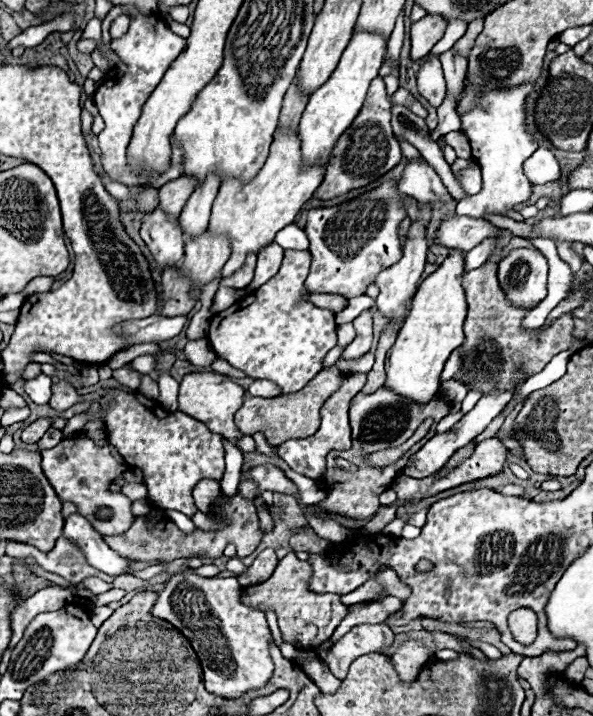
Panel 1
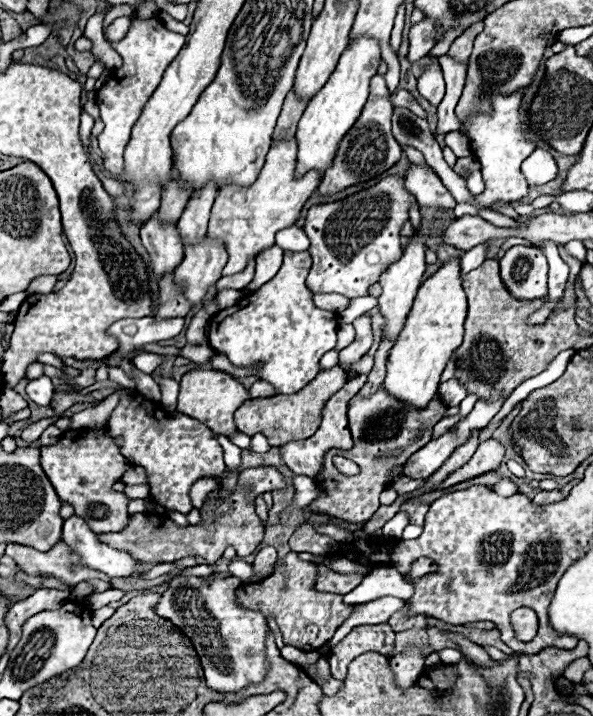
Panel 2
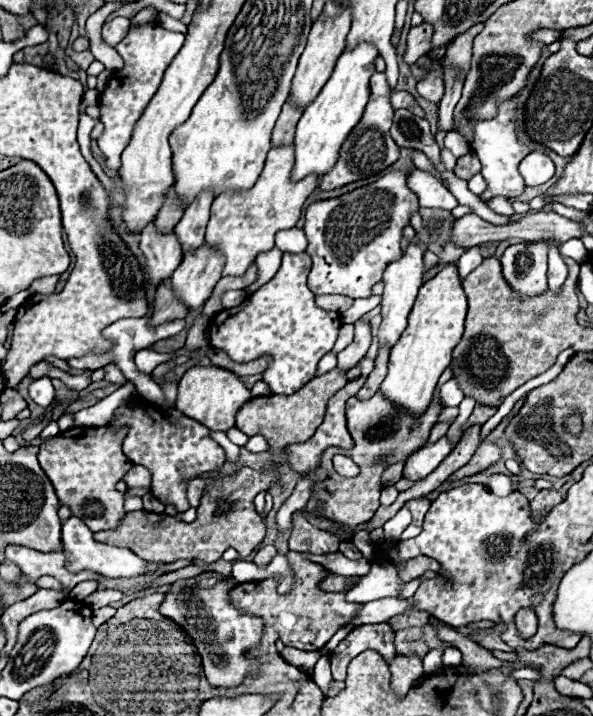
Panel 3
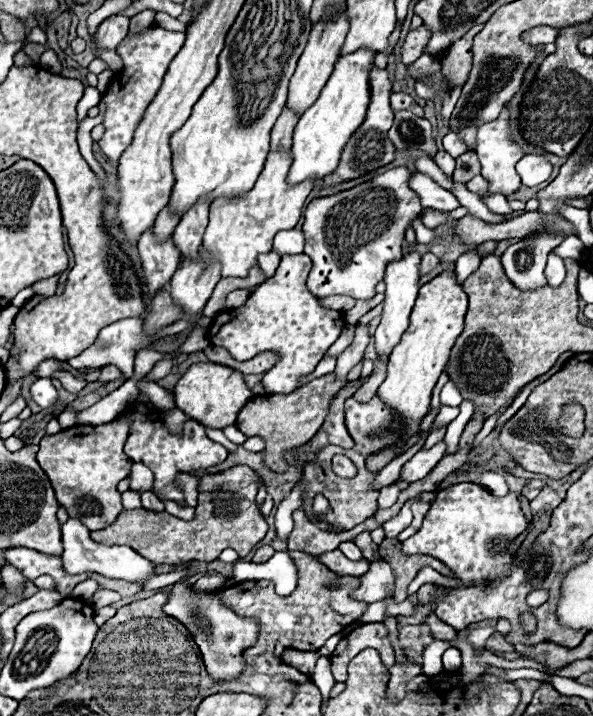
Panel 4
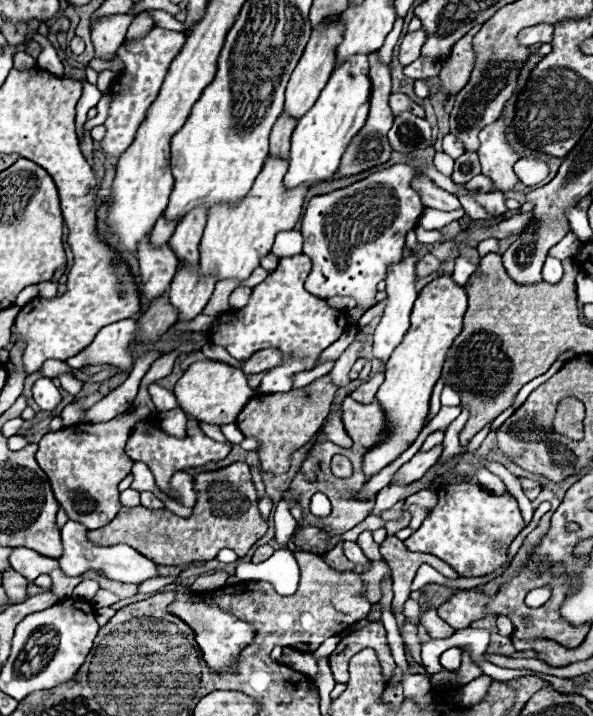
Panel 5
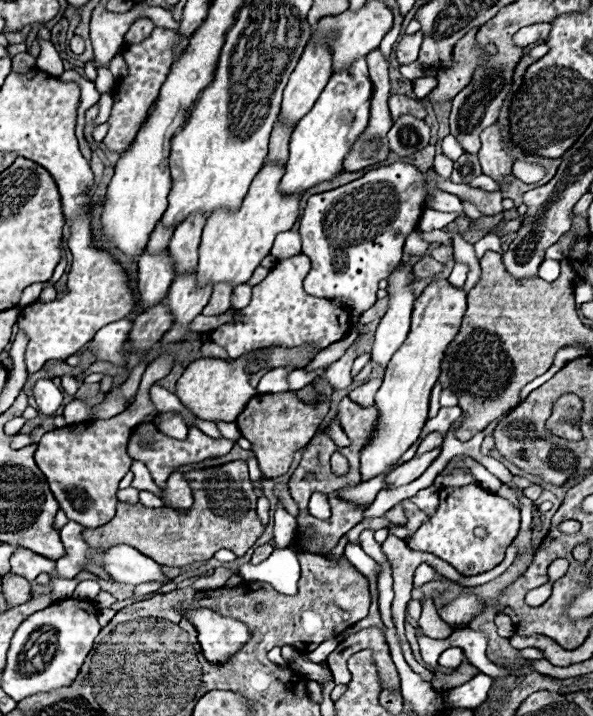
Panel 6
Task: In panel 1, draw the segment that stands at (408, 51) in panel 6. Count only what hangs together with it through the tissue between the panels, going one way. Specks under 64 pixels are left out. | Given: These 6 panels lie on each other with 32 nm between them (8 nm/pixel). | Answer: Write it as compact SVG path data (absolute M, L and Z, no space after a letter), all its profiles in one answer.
M424 16L422 20L414 22L410 28L410 40L412 40L410 60L424 58L432 50L432 46L442 38L444 30L446 22L440 20L438 16Z

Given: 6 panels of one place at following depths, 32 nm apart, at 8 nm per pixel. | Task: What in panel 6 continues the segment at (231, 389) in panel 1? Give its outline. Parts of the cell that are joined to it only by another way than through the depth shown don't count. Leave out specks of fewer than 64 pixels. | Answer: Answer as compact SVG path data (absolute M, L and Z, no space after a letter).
M252 350L242 358L222 360L222 358L200 358L194 360L180 380L176 382L176 396L194 412L194 416L210 422L234 422L238 418L238 410L246 406L246 402L257 394L256 389L249 384L250 372L246 370L252 360L268 360L262 350Z

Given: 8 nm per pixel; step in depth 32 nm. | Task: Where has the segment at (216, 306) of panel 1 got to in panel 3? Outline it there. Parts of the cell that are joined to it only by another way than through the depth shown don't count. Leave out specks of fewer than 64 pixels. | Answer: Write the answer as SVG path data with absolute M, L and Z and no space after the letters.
M230 290L224 294L224 308L234 308L240 306L248 298L246 290Z

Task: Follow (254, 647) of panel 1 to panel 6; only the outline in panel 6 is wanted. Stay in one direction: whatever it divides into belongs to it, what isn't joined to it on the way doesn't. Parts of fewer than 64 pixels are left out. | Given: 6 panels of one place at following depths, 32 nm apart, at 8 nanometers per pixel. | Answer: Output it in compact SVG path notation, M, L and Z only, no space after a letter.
M208 608L194 610L188 614L188 618L196 626L202 652L210 662L224 662L250 636L246 624L220 616Z

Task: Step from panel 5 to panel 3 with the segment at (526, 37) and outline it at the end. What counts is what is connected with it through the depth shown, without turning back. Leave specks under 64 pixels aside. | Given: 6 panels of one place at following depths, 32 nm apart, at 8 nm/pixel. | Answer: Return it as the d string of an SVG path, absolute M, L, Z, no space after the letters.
M536 30L530 34L530 40L534 42L542 42L542 44L552 44L560 38L560 32L558 30Z

